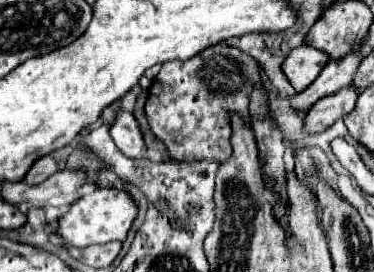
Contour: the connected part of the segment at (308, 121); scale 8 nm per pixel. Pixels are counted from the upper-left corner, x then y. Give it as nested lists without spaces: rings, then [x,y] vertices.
[[[354,86],[338,90],[338,94],[320,98],[304,116],[304,132],[318,134],[330,128],[338,118],[344,118],[348,112],[354,110],[358,98],[358,90]]]

